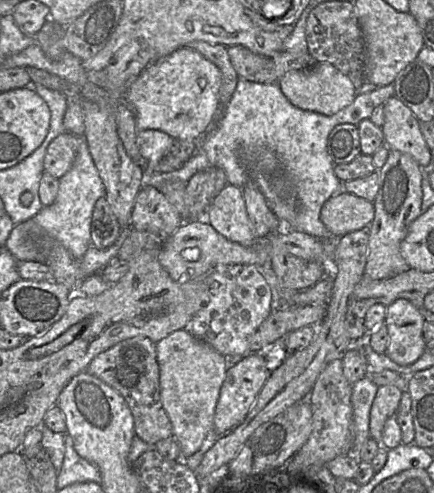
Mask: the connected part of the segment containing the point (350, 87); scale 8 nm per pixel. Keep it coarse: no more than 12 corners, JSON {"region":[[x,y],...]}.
{"region":[[328,62],[288,71],[279,87],[294,106],[327,116],[356,98]]}

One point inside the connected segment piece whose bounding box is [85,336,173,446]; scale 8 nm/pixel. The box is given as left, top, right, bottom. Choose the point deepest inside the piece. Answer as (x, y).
(130, 367)

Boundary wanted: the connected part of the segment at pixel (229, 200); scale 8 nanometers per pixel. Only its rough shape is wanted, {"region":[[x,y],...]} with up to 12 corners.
{"region":[[227,184],[205,222],[243,246],[258,241],[240,187]]}

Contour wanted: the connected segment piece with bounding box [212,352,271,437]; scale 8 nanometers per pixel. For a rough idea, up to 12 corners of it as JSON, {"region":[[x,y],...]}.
{"region":[[262,352],[228,365],[212,433],[245,420],[270,372]]}

